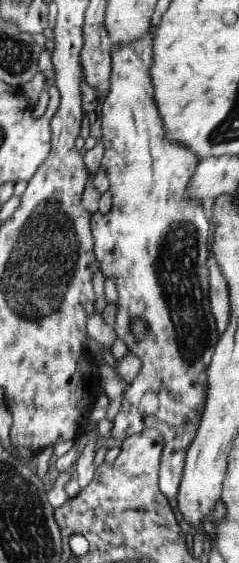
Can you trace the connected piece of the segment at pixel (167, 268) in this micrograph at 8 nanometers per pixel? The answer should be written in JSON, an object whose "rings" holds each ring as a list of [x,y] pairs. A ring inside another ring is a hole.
{"rings":[[[149,32],[140,39],[130,41],[130,43],[126,43],[126,45],[120,45],[120,47],[113,47],[111,50],[110,88],[102,106],[101,139],[104,141],[104,155],[101,160],[101,166],[106,170],[106,174],[108,174],[109,190],[112,195],[112,208],[110,212],[106,214],[96,212],[91,215],[91,233],[94,238],[94,254],[99,263],[99,270],[102,271],[106,279],[113,279],[117,287],[118,301],[116,304],[118,312],[113,330],[118,339],[126,343],[129,352],[134,353],[142,360],[142,369],[140,369],[140,372],[136,375],[133,385],[127,386],[124,390],[122,407],[118,414],[116,414],[116,417],[113,418],[114,425],[106,437],[119,438],[123,441],[125,438],[138,434],[138,430],[159,430],[160,433],[162,433],[164,448],[160,459],[158,484],[165,498],[171,500],[178,496],[181,476],[183,475],[185,467],[186,452],[188,452],[188,448],[190,444],[192,444],[194,436],[196,436],[196,432],[199,429],[198,424],[200,424],[207,398],[208,365],[211,363],[211,356],[221,335],[218,333],[209,302],[209,270],[206,264],[211,255],[210,250],[208,250],[208,241],[211,232],[210,221],[204,215],[204,208],[200,202],[188,198],[188,194],[186,194],[186,189],[188,189],[186,185],[190,183],[190,179],[192,179],[192,175],[194,175],[194,171],[196,170],[196,165],[200,160],[190,148],[184,148],[184,146],[180,146],[178,142],[170,142],[168,138],[164,138],[166,130],[164,130],[162,118],[160,114],[158,114],[158,106],[156,100],[154,100],[154,84],[152,84],[152,76],[150,76],[150,66],[153,62],[152,55],[154,55],[153,37],[152,33]],[[132,318],[140,318],[140,320],[143,320],[147,325],[147,332],[145,332],[143,338],[137,338],[137,336],[131,332]]]}

